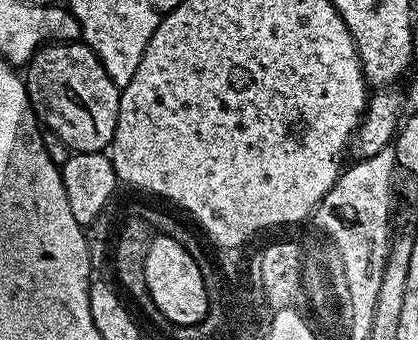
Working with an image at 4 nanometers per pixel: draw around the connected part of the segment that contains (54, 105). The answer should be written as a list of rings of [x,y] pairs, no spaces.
[[[82,41],[54,42],[36,51],[30,63],[26,64],[25,82],[29,101],[34,106],[38,118],[45,124],[46,130],[57,133],[57,137],[61,137],[61,141],[65,141],[65,145],[69,145],[72,152],[106,152],[110,148],[117,129],[121,91],[109,77],[109,73],[105,73],[101,61],[86,43]]]

